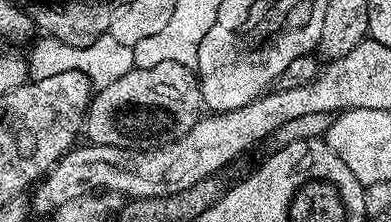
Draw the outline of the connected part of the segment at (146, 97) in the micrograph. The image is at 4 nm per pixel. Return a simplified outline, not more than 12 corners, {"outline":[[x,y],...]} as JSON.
{"outline":[[191,67],[135,68],[91,97],[91,146],[184,136],[203,110]]}

